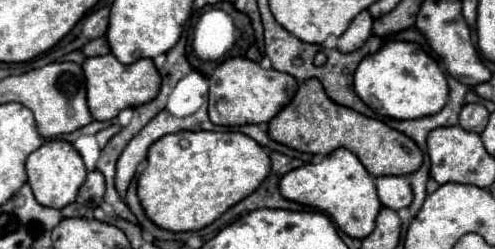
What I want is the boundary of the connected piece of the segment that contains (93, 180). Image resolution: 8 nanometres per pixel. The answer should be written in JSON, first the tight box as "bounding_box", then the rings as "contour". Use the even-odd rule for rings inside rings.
{"bounding_box":[61,170,105,218],"contour":[[[91,170],[87,174],[87,180],[85,184],[79,188],[79,196],[73,204],[65,206],[61,212],[63,216],[67,218],[83,218],[83,216],[89,216],[103,200],[103,194],[105,194],[105,176],[99,172],[99,170]]]}

